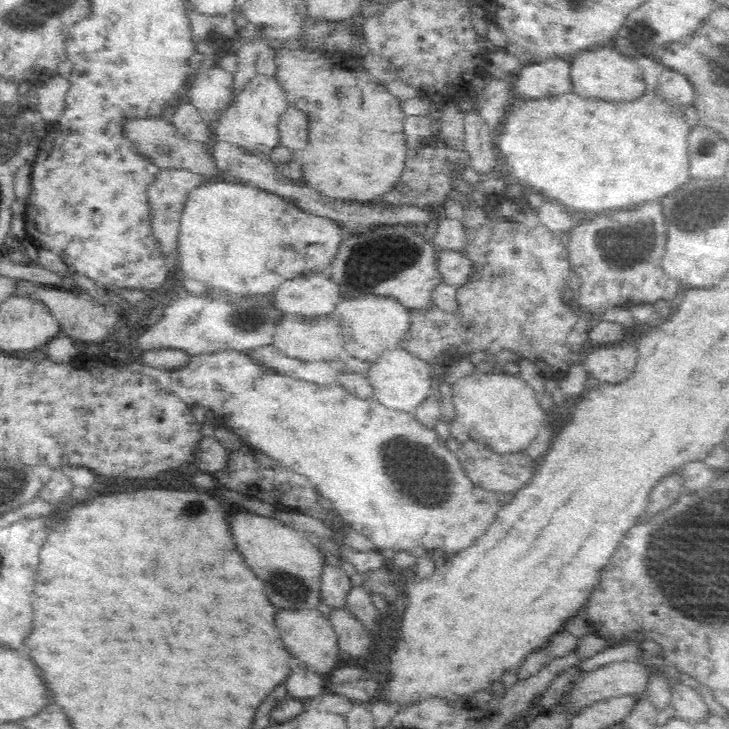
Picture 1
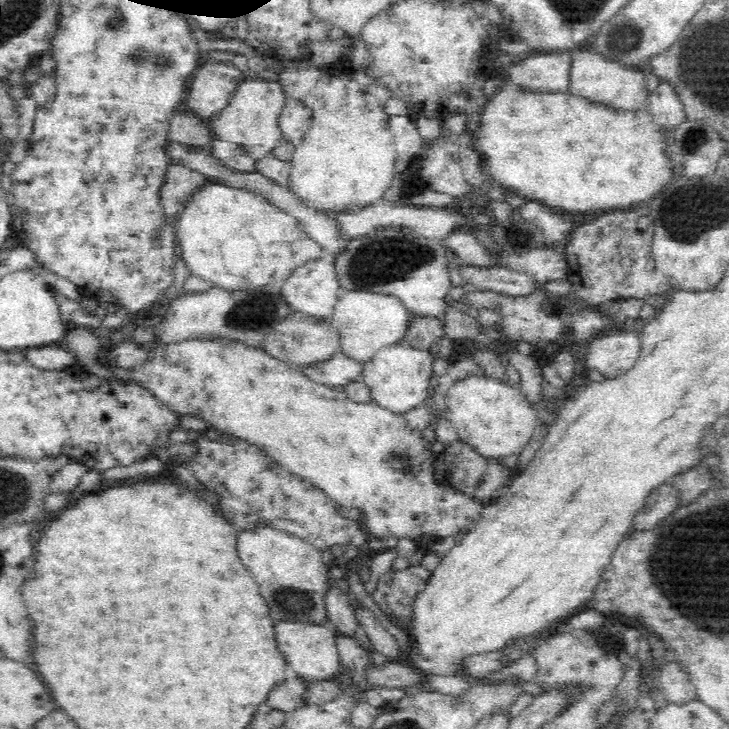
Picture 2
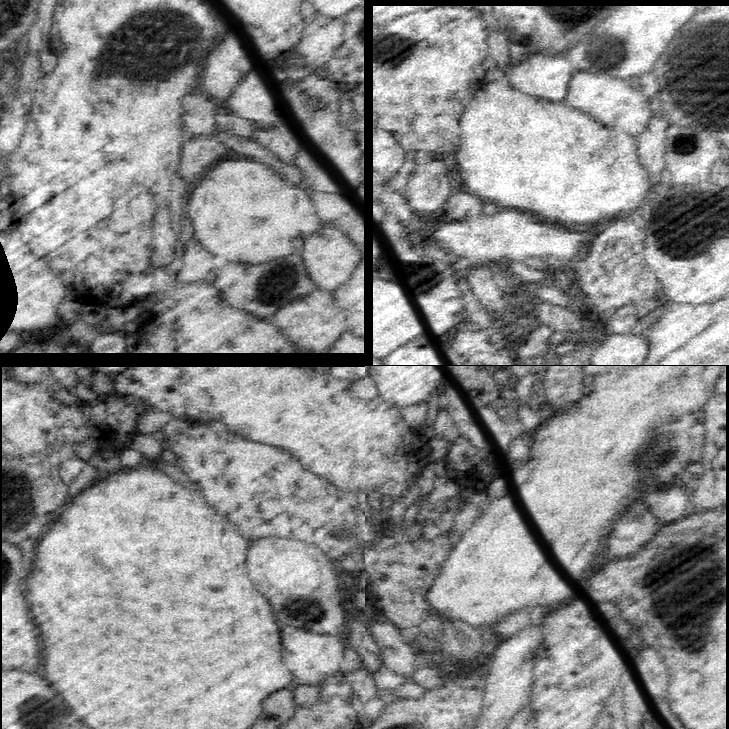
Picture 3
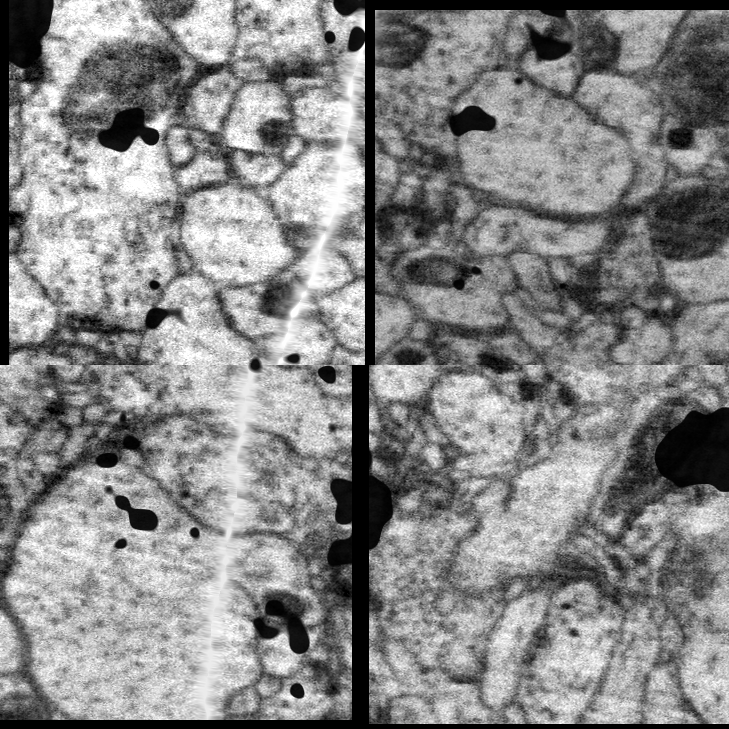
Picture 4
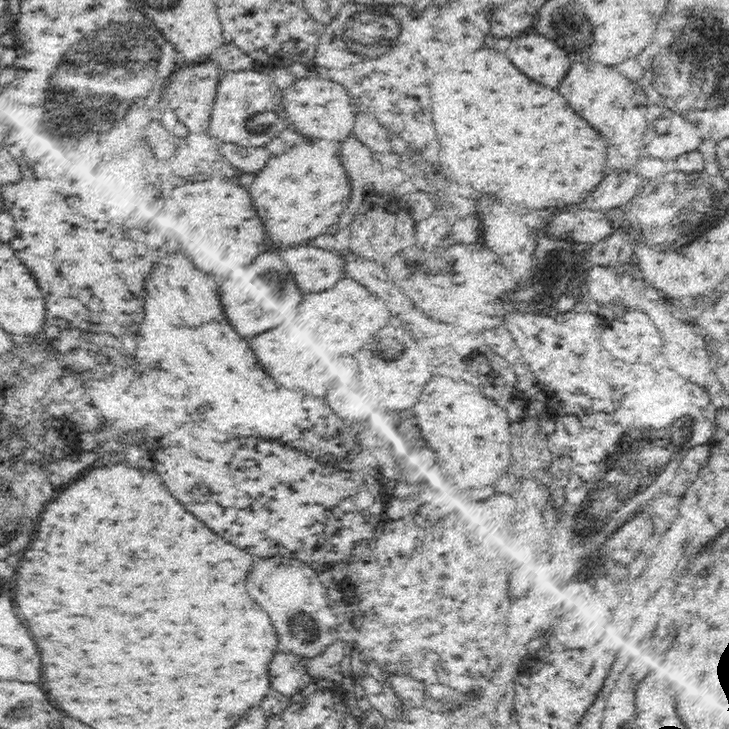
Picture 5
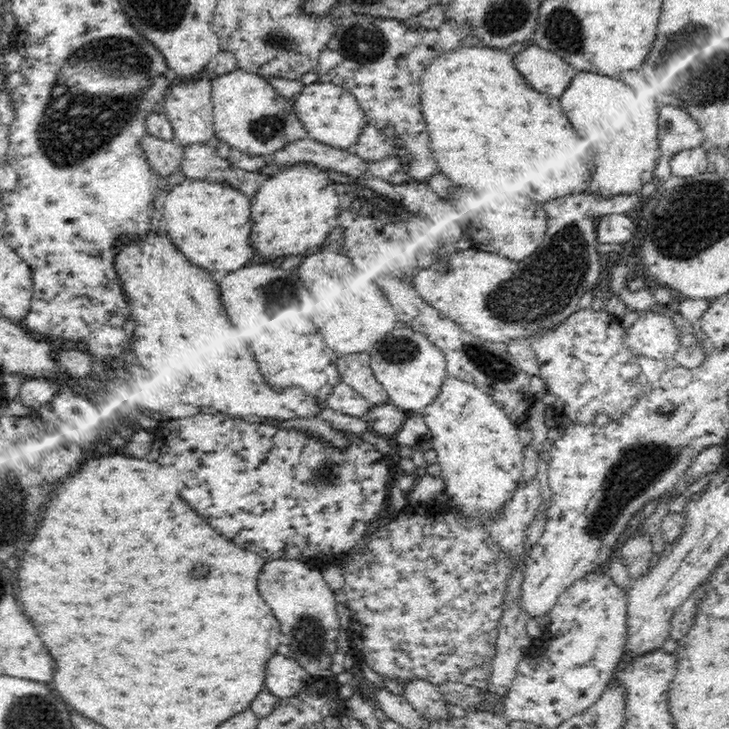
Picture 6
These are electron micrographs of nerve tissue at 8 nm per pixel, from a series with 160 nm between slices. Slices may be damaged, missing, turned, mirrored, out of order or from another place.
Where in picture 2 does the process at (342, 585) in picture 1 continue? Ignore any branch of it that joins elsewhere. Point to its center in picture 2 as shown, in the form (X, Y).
(339, 610)

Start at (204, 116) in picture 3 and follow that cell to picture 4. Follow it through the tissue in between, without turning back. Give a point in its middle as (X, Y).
(176, 140)

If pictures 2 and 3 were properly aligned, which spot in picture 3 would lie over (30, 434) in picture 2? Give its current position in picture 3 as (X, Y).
(37, 433)

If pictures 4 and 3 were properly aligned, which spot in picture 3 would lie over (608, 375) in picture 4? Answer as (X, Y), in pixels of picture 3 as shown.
(588, 394)

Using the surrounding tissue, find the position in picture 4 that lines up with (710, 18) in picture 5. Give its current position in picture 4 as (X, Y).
(725, 26)

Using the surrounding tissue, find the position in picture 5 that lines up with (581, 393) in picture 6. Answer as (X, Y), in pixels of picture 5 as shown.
(573, 392)

